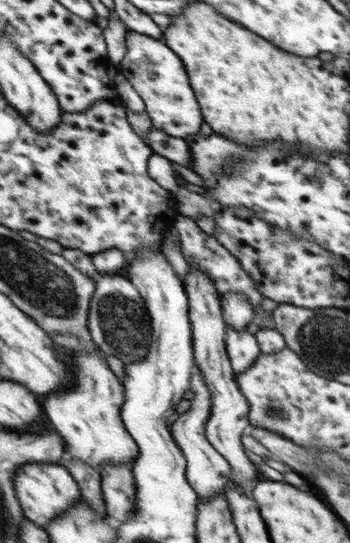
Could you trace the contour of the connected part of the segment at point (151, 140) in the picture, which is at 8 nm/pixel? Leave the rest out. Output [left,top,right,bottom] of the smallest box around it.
[145,128,192,168]

